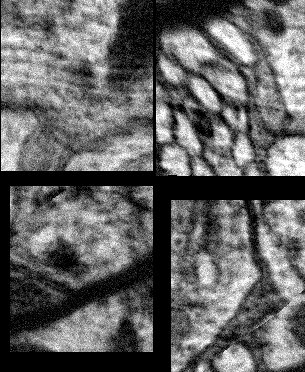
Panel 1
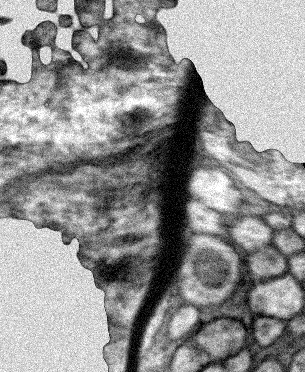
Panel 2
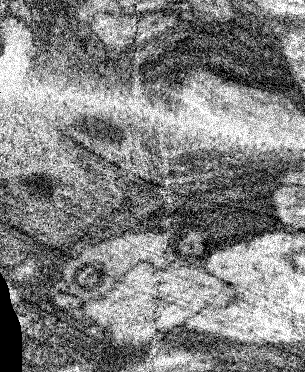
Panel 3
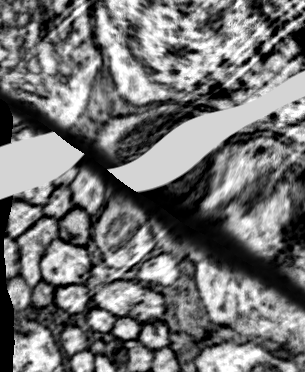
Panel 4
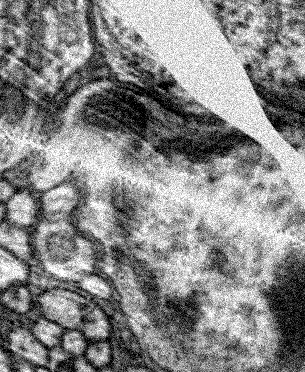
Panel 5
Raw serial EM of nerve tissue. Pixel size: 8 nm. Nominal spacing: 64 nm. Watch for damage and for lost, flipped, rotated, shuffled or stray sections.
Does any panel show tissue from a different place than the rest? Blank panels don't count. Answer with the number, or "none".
3

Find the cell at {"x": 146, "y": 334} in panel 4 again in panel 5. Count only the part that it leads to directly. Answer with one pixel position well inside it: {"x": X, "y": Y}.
{"x": 100, "y": 354}

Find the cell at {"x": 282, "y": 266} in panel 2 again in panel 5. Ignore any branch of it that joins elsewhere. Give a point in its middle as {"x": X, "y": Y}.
{"x": 16, "y": 242}

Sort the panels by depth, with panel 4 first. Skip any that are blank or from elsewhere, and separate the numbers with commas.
4, 1, 2, 5

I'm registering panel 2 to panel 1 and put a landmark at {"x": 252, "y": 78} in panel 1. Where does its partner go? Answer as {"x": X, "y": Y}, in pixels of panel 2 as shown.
{"x": 170, "y": 347}

